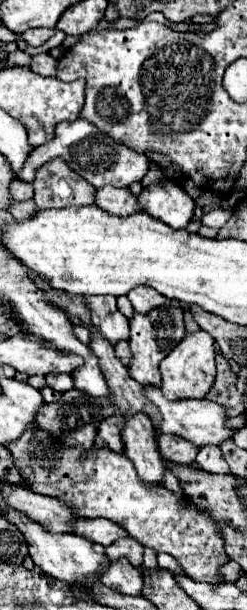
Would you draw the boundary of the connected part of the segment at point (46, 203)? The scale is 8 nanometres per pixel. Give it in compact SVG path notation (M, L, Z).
M53 159L37 169L35 181L37 207L69 207L69 205L93 205L95 187L79 177L63 159Z

